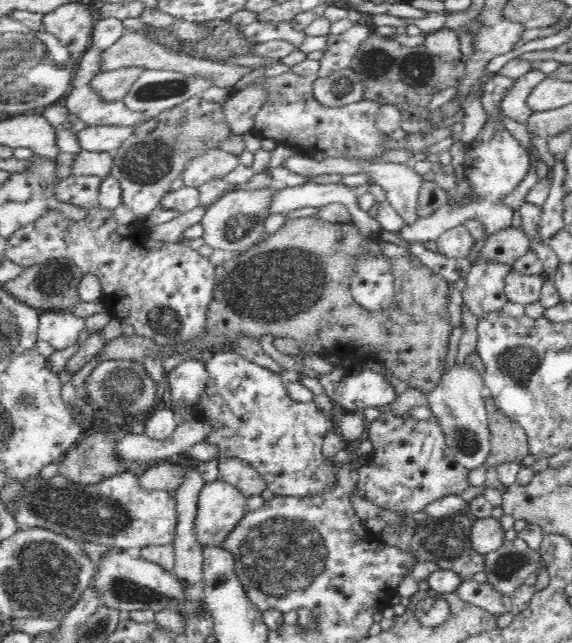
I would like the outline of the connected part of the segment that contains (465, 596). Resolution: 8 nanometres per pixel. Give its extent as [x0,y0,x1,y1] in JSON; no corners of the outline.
[456,580,511,618]

